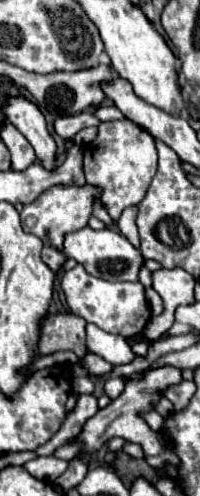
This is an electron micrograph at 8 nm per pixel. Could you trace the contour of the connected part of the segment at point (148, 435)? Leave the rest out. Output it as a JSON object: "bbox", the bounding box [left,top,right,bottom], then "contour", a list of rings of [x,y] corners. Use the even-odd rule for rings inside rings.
{"bbox":[75,365,181,455],"contour":[[[163,365],[163,367],[155,367],[155,369],[147,369],[143,371],[141,379],[127,379],[123,393],[113,399],[107,407],[99,409],[91,419],[87,419],[83,423],[81,433],[75,437],[75,441],[83,443],[83,451],[85,453],[95,453],[101,447],[105,447],[111,439],[121,437],[125,441],[133,441],[139,443],[145,451],[145,455],[159,455],[163,451],[163,445],[159,443],[157,435],[149,429],[149,425],[143,421],[143,417],[139,415],[141,411],[151,411],[155,409],[157,401],[163,397],[163,391],[171,385],[179,385],[181,383],[181,369],[171,367],[171,365]]]}

